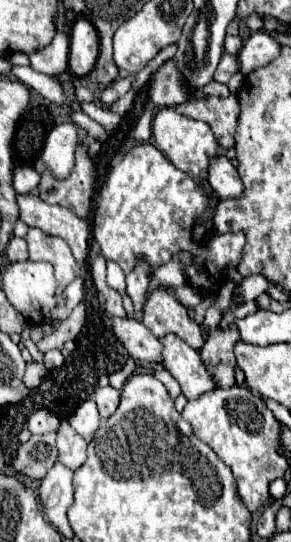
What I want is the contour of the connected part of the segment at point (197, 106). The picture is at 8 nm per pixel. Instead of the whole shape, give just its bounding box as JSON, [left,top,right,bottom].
[175,94,239,150]

